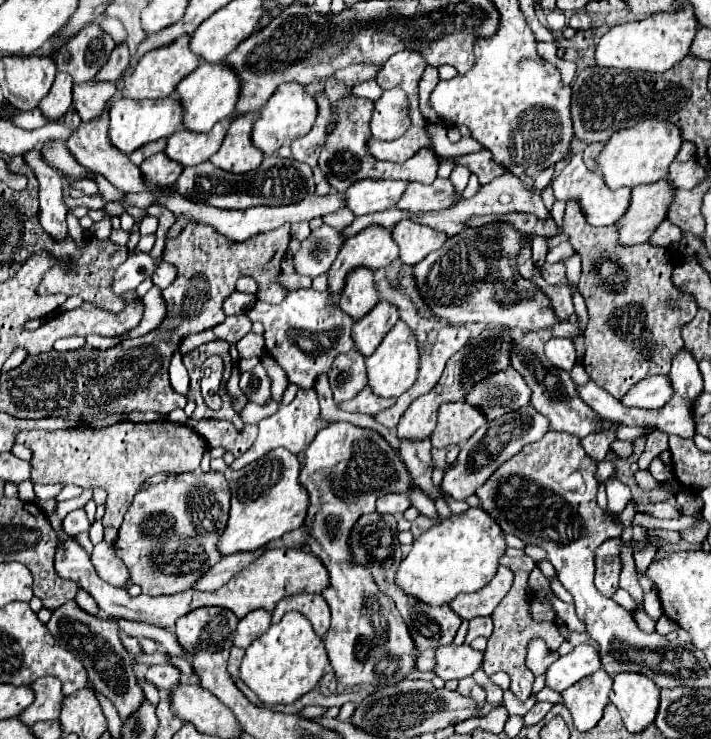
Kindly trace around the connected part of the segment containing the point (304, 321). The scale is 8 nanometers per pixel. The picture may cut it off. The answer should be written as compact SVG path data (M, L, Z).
M293 290L281 304L267 304L257 300L247 310L249 320L259 320L265 326L265 346L275 362L285 370L287 380L303 390L313 388L321 372L329 372L337 354L353 348L351 326L353 320L341 308L329 308L329 294L317 290Z

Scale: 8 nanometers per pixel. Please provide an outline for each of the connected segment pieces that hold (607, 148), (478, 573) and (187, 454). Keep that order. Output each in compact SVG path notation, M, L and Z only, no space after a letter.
M643 120L635 124L633 128L615 132L609 142L605 142L603 150L595 158L601 176L607 184L607 188L617 190L621 186L633 188L639 184L651 184L665 178L665 172L669 170L669 164L675 160L683 140L681 134L677 134L677 128L673 124L665 124L659 120Z
M469 508L461 516L443 520L423 532L411 552L403 558L395 572L395 584L411 598L429 606L453 602L459 594L481 590L497 572L497 558L505 554L505 540L501 528L481 508Z
M165 420L153 424L117 422L107 428L19 432L15 442L33 452L31 482L75 484L83 490L103 488L107 492L107 500L101 521L104 527L115 530L119 530L133 496L149 476L159 472L193 472L199 468L205 450L205 440L191 428Z

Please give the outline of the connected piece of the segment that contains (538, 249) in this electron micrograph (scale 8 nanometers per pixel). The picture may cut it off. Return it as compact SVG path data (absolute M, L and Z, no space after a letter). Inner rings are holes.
M535 236L533 238L533 262L537 264L537 268L541 268L545 264L545 254L547 254L549 246L547 246L547 240L541 238L541 236Z

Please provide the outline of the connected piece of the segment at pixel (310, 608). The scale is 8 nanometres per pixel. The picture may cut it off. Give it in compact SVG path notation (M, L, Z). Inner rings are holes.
M295 594L295 596L283 598L273 610L271 624L277 624L283 618L283 614L291 612L291 610L301 612L311 622L317 636L327 634L331 614L329 614L329 606L325 604L325 598L321 594Z

